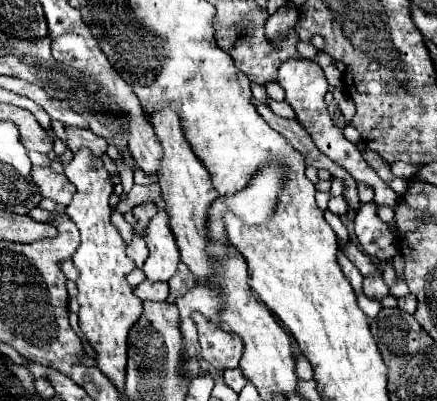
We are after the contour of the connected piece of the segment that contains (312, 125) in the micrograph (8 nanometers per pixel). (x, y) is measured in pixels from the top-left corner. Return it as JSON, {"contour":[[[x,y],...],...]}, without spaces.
{"contour":[[[287,59],[279,67],[277,83],[285,89],[285,101],[295,109],[295,117],[299,117],[299,121],[303,123],[303,127],[307,127],[307,131],[311,131],[311,137],[315,139],[315,143],[319,143],[319,149],[323,149],[323,153],[327,153],[331,161],[335,161],[337,165],[341,165],[355,181],[361,181],[361,183],[371,185],[375,189],[375,203],[393,207],[395,219],[391,223],[391,231],[397,237],[401,237],[403,231],[413,229],[417,225],[417,221],[419,221],[419,215],[415,211],[403,207],[401,197],[393,189],[389,189],[389,185],[385,181],[381,181],[377,177],[377,173],[365,163],[361,151],[351,141],[347,141],[339,129],[333,127],[333,121],[329,117],[329,111],[327,111],[327,105],[323,101],[325,99],[325,93],[329,89],[327,79],[323,75],[323,69],[317,63],[309,61],[309,59]]]}

